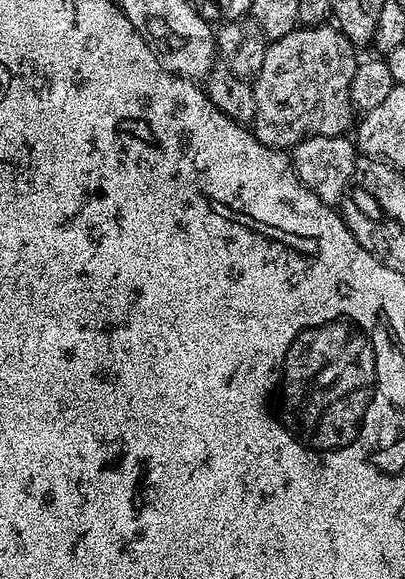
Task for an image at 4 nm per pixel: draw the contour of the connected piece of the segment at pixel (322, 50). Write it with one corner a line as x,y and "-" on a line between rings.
335,25
300,26
274,42
275,51
265,53
265,61
253,79
257,101
253,124
255,136
267,147
294,149
312,135
343,135
353,112
351,82
357,66
356,48

